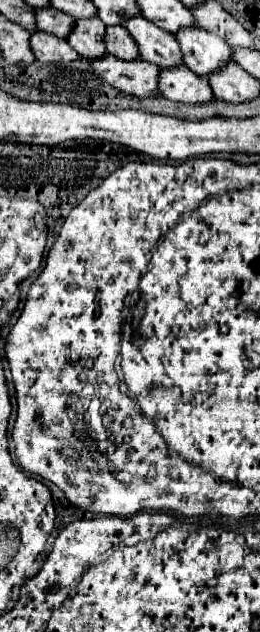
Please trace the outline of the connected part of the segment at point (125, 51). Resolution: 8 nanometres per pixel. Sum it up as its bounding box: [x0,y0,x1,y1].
[105,25,139,59]

